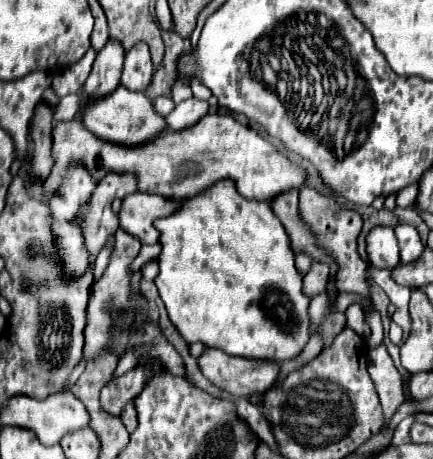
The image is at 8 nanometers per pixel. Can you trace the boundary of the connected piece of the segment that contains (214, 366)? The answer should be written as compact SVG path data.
M204 349L198 357L198 367L206 379L232 397L250 397L264 393L276 381L280 367L270 361L248 361L242 357L228 357L220 349Z

